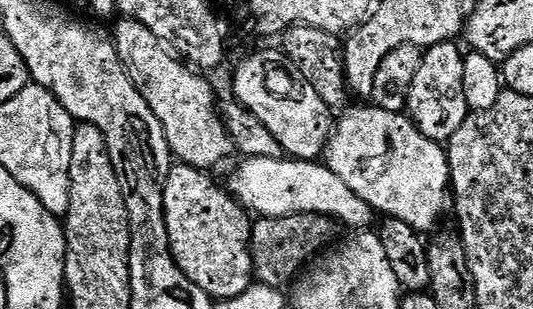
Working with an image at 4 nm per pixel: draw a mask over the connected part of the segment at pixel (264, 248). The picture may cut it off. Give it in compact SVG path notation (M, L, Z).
M327 215L259 218L250 228L250 256L254 262L255 280L264 286L285 288L286 282L289 284L311 259L335 242L334 230L336 224Z

